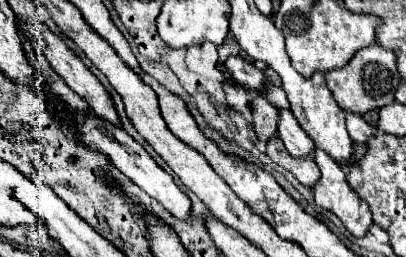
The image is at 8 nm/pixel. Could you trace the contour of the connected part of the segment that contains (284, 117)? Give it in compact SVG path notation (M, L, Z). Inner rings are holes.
M279 110L279 128L277 134L283 140L287 152L295 158L307 158L315 150L315 142L303 132L303 128L297 124L295 116L289 110Z

